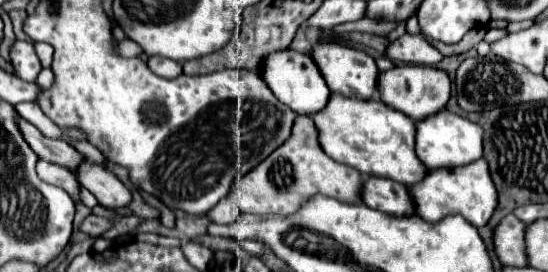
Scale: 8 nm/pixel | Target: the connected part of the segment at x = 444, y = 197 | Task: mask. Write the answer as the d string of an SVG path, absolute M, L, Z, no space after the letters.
M484 158L480 162L472 162L472 166L460 166L460 170L430 170L428 178L424 178L420 186L412 186L412 198L416 198L420 218L426 222L440 222L446 216L460 214L476 228L486 226L498 208L498 190Z

